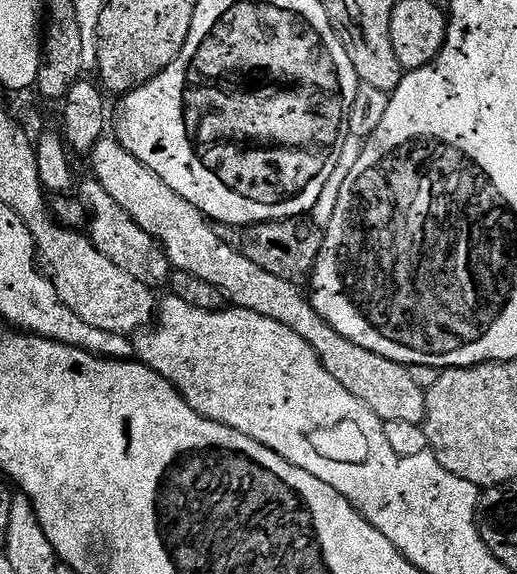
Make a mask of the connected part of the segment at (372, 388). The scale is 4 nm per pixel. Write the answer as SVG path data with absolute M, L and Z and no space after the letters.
M103 137L93 146L91 160L97 182L107 189L107 193L151 237L156 239L165 250L165 256L176 270L186 271L203 281L207 285L215 285L215 289L222 291L226 300L234 308L243 311L254 311L263 317L271 317L271 321L279 321L279 325L287 325L319 357L319 361L343 389L347 389L371 413L375 413L385 423L391 421L411 421L424 424L425 421L425 393L426 390L415 385L408 366L396 363L387 357L379 357L379 353L371 353L371 349L363 349L355 345L355 341L347 341L347 337L339 337L323 317L313 308L308 298L301 296L300 286L289 283L283 277L275 277L267 273L267 269L259 269L255 261L247 261L243 253L236 246L224 243L207 222L205 214L191 201L183 201L171 185L163 182L143 161L136 159L116 138Z

